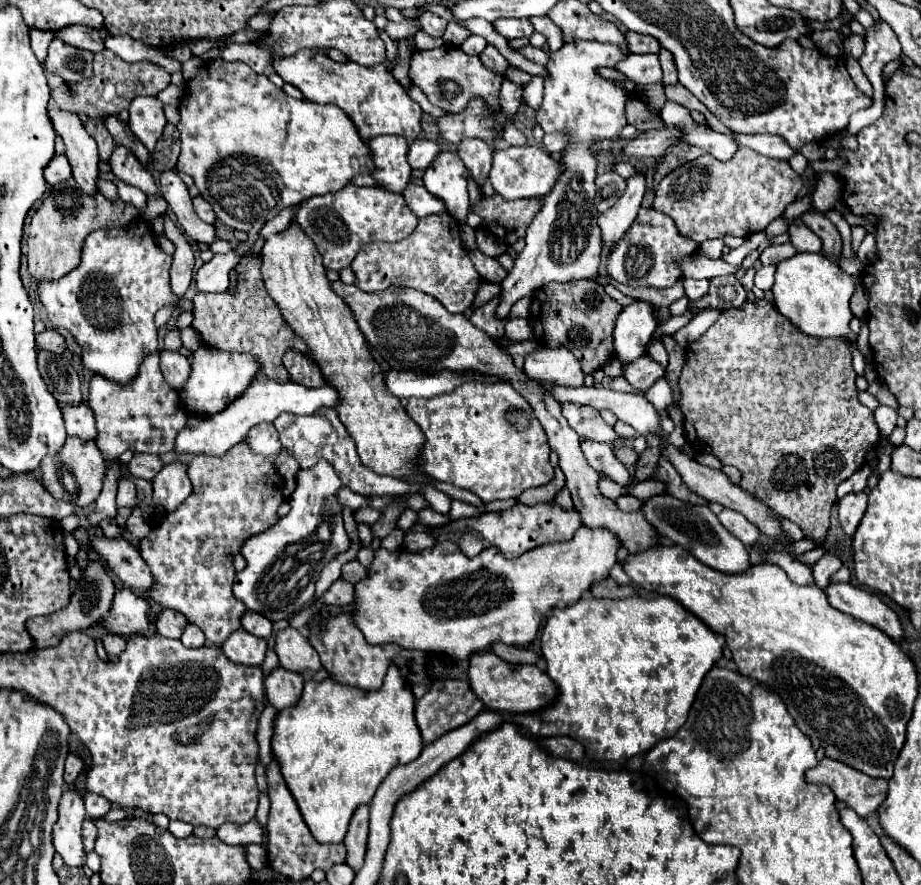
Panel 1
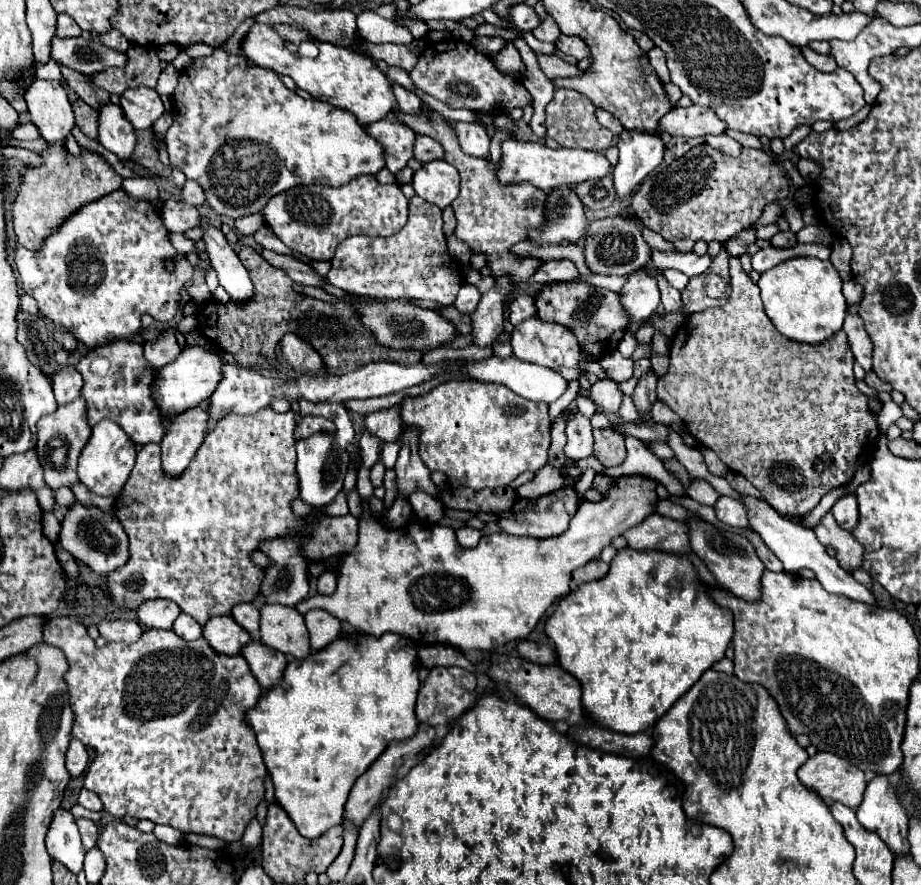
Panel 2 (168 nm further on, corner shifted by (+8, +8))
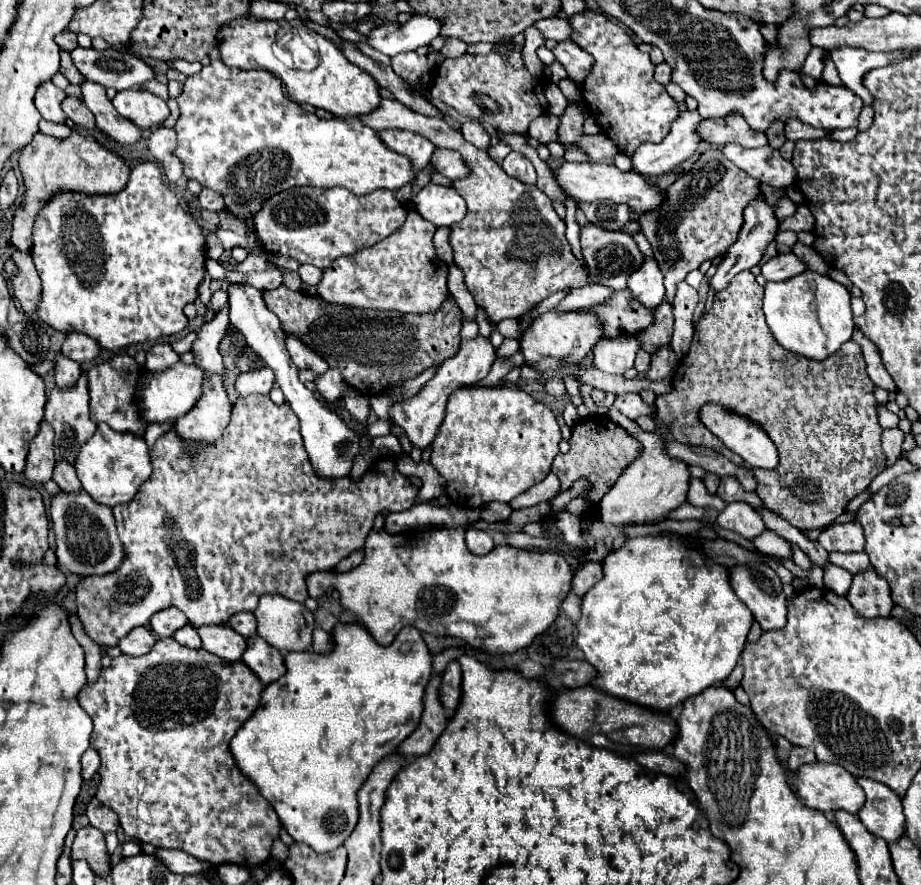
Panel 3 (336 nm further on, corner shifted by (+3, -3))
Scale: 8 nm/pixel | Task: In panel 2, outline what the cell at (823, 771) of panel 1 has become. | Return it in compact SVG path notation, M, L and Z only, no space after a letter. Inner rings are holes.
M823 751L809 757L797 769L797 777L821 799L839 801L851 809L857 809L867 785L863 771L851 767L847 759L839 759L837 755Z

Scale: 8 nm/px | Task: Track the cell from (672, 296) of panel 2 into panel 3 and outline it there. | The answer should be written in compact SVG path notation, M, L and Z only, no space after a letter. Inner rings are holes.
M708 150L666 190L662 206L652 210L650 218L640 218L642 232L652 244L656 262L664 274L666 302L672 304L676 284L684 280L690 270L698 268L704 260L722 256L736 242L742 228L744 206L760 196L760 182L728 162L720 150Z

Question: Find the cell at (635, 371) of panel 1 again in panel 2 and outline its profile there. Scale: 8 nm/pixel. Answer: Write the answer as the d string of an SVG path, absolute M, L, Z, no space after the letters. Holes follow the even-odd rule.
M613 351L611 355L599 359L599 365L607 373L607 377L617 383L623 383L633 375L633 361L625 359L619 351Z

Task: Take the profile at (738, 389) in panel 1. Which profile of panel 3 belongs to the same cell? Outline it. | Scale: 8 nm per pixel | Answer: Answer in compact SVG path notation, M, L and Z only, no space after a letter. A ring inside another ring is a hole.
M744 270L732 278L728 288L716 294L712 310L696 322L694 338L688 354L680 360L672 392L656 398L658 420L668 428L668 432L682 444L706 446L726 456L732 464L750 470L758 482L756 494L762 504L786 518L798 530L814 530L830 526L846 508L846 504L864 492L872 482L874 474L884 470L884 452L880 448L882 428L876 418L876 398L872 394L872 380L866 374L866 362L862 358L860 346L850 340L836 354L826 360L806 360L786 352L772 336L764 312L762 312L764 288L756 282L750 270ZM704 404L722 404L726 410L744 416L758 424L774 442L780 458L776 470L760 470L758 466L748 466L738 454L728 450L702 422L700 410Z

